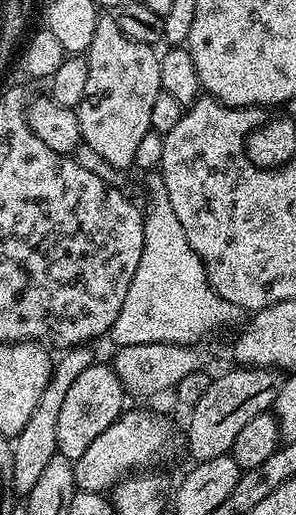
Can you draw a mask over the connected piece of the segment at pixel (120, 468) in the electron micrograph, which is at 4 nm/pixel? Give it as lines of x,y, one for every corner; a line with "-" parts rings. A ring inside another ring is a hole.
129,408
113,425
106,427
106,431
102,431
102,435
98,435
98,439
94,439
94,443
90,443
90,447
86,447
86,452
74,463
77,490
107,494
122,478
155,466
152,464
163,455
164,448
167,447
168,440
172,437
171,423
162,414
155,413
152,409
131,409

